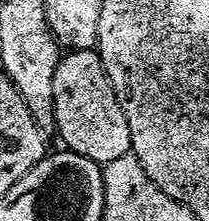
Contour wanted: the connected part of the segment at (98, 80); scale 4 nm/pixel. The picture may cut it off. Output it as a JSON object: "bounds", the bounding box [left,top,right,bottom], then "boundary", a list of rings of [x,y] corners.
{"bounds":[55,49,131,163],"boundary":[[[96,49],[70,50],[62,53],[59,64],[55,68],[55,134],[61,137],[60,145],[79,156],[87,156],[87,160],[107,163],[119,160],[119,156],[130,153],[131,128],[127,124],[127,116],[123,116],[123,108],[113,91],[111,80],[103,68],[103,60]]]}

